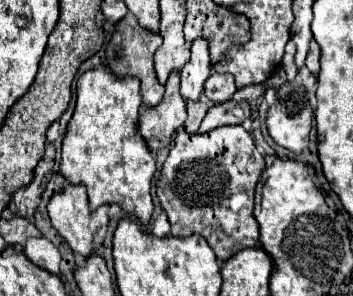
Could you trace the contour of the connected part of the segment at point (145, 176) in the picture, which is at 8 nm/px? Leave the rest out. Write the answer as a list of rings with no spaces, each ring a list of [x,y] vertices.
[[[100,65],[80,75],[76,89],[78,89],[78,101],[62,141],[60,173],[74,185],[84,183],[92,209],[104,203],[118,203],[124,211],[136,215],[142,223],[148,223],[154,211],[154,203],[150,197],[150,183],[156,171],[156,161],[138,131],[138,109],[142,105],[140,81],[136,77],[116,77],[108,67]]]

